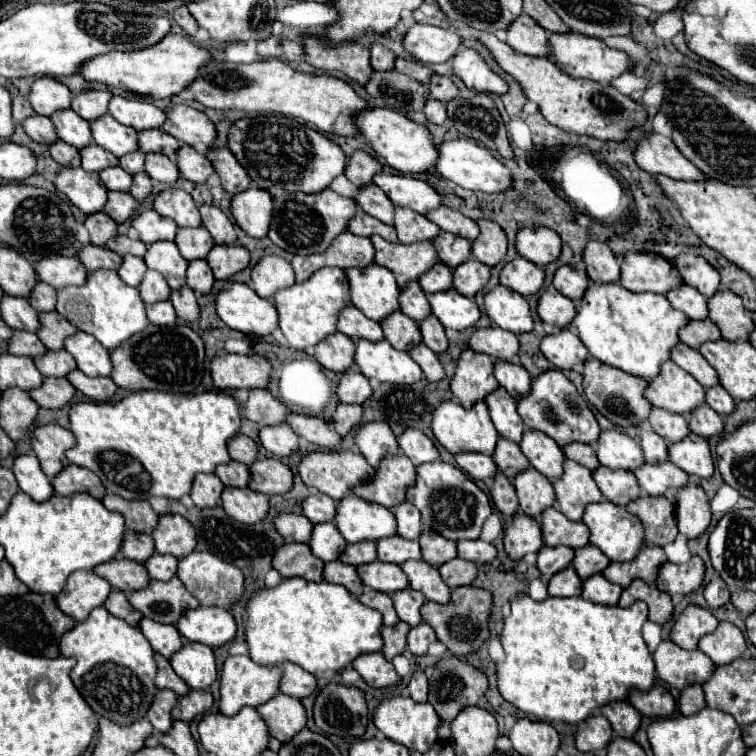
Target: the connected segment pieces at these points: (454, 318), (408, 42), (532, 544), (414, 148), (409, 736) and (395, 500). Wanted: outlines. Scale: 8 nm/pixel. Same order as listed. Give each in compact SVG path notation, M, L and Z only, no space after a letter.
M446 289L428 295L428 303L432 309L432 315L450 329L462 331L474 327L474 323L480 317L480 309L474 299L462 297L456 293L456 289Z
M414 25L404 37L404 49L420 63L446 63L452 59L462 45L462 37L454 31L432 27L432 25Z
M514 513L512 523L504 529L504 549L512 559L522 559L526 553L542 549L542 533L536 519L526 513Z
M368 109L356 115L356 127L360 135L372 145L378 157L382 157L392 169L400 173L430 173L436 165L438 149L430 139L426 125L414 123L394 109Z
M392 697L392 699L384 699L376 709L374 709L374 725L392 741L406 745L410 751L428 751L436 741L438 741L438 723L440 717L436 715L436 711L432 709L430 703L416 703L410 697Z
M384 455L376 467L374 477L366 483L352 487L352 491L366 499L376 501L388 509L406 499L406 487L416 479L416 467L404 455Z

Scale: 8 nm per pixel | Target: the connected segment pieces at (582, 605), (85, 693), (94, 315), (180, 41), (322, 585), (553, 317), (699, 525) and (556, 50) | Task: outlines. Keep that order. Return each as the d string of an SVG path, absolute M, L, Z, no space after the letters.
M518 595L510 601L510 615L504 617L500 643L506 659L496 663L498 691L530 717L540 721L566 721L582 723L588 715L602 705L628 697L630 689L646 691L656 681L654 659L642 639L642 625L648 619L644 601L634 601L630 607L598 605L582 597L548 597L534 601L528 595Z
M96 607L88 619L76 623L74 629L62 635L58 647L64 657L76 657L70 679L94 713L124 725L146 715L156 693L156 661L148 639L138 627L130 627L104 607Z
M96 269L88 271L86 283L80 287L62 287L58 289L56 311L66 317L78 331L94 335L108 351L116 349L120 341L126 341L132 333L140 333L140 329L148 327L148 319L144 313L144 301L140 301L140 293L136 287L124 285L118 273L112 269Z
M168 35L164 41L160 41L160 45L154 45L154 49L140 49L138 53L106 53L94 57L80 73L88 81L120 87L152 99L166 99L184 91L200 75L200 67L208 65L210 61L212 55L208 49L196 45L184 35Z
M292 577L292 579L282 579L276 587L264 587L260 589L258 593L254 593L254 597L248 601L246 605L246 643L248 643L248 655L254 663L258 665L282 665L284 661L292 661L296 665L300 665L302 669L306 669L308 673L318 673L318 671L342 671L350 661L354 661L358 655L364 655L364 653L374 653L374 651L380 651L382 649L382 637L380 637L380 613L376 613L374 609L362 605L352 593L348 593L348 589L344 589L342 585L334 585L334 583L326 583L326 581L320 581L320 583L312 583L312 581L306 581L302 577Z
M544 291L540 295L538 307L536 307L538 317L550 329L568 327L568 321L572 321L572 309L576 309L574 301L570 301L560 293L550 293L550 291Z
M688 481L688 485L676 491L676 523L680 533L688 539L700 537L710 525L708 497L694 481Z
M550 33L550 45L552 45L552 61L556 65L560 65L566 73L570 73L572 77L580 77L580 79L590 79L596 83L610 83L612 79L620 77L622 73L628 73L632 69L632 61L624 51L618 49L610 49L602 39L596 37L586 37L580 33Z

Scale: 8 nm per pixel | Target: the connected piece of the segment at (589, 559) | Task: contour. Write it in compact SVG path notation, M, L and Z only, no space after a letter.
M586 545L582 549L576 549L574 559L572 559L572 567L576 569L580 579L590 577L594 573L602 573L602 569L606 569L608 563L610 563L610 559L594 545Z

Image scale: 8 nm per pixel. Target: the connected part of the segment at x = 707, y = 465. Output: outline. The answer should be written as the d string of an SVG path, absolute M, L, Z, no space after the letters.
M690 433L678 443L668 443L668 459L688 475L712 477L714 473L708 441L696 433Z

